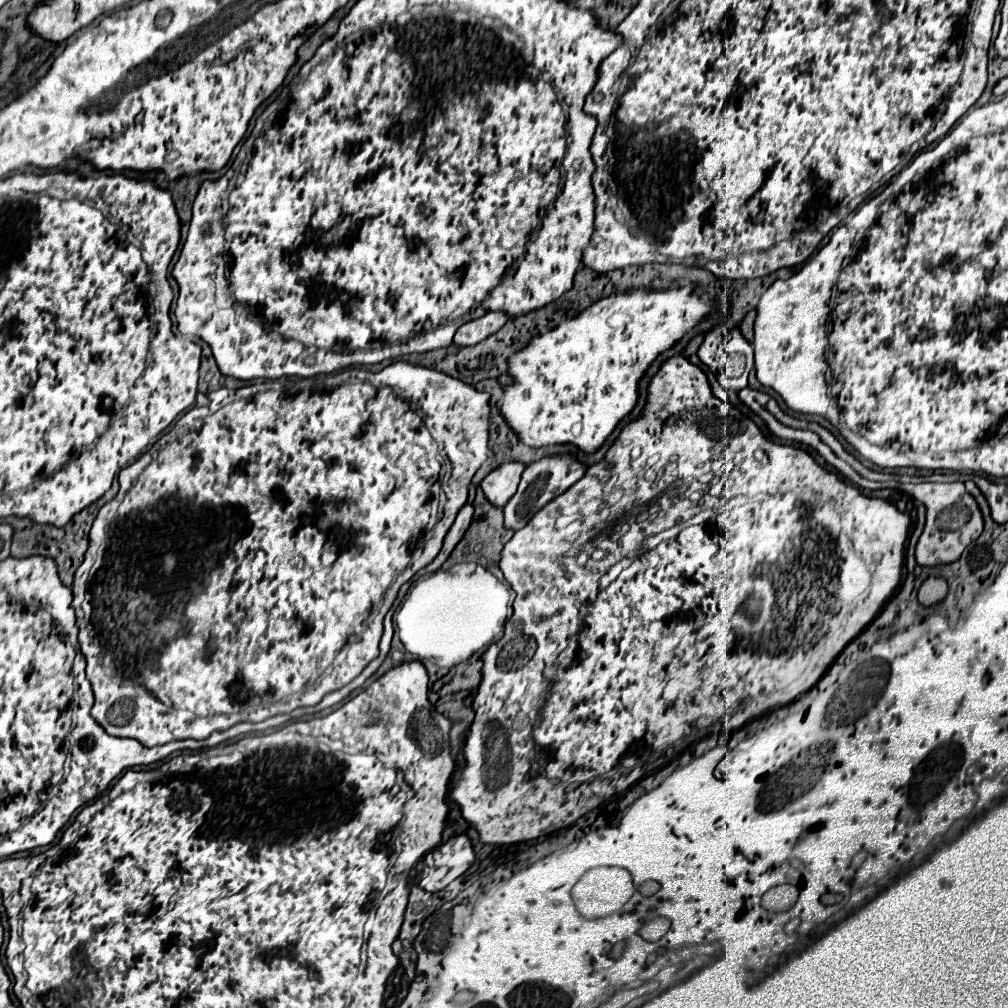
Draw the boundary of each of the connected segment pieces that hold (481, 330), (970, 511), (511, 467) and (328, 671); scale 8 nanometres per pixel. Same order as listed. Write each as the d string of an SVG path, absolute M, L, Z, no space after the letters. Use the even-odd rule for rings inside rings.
M488 312L482 318L476 318L472 322L462 324L462 328L456 332L454 336L454 344L458 346L470 346L476 344L488 336L492 336L492 332L500 330L504 326L504 322L508 320L508 316L504 312Z
M962 482L952 484L894 484L898 490L920 500L928 508L926 528L916 546L916 562L920 566L940 566L956 562L968 544L972 544L984 528L984 518L976 500L966 492Z
M504 464L504 468L496 468L496 472L490 472L482 480L482 490L488 502L502 508L516 494L522 472L524 468L520 468L520 464Z
M394 362L378 374L370 370L349 368L338 374L326 376L322 374L314 378L264 380L238 390L220 388L208 392L206 406L190 408L172 426L172 430L159 440L160 452L146 468L145 463L141 465L142 457L140 457L136 463L120 471L119 491L113 500L99 510L89 533L89 547L84 561L75 572L71 586L74 596L72 606L76 612L76 625L80 628L78 640L88 664L86 676L94 692L92 706L94 720L110 736L134 738L142 746L152 748L184 738L204 740L214 730L218 732L228 730L238 722L262 722L270 716L286 714L302 706L316 706L328 692L350 684L368 666L368 662L378 656L382 620L390 610L392 602L396 600L398 588L404 582L408 582L422 566L428 566L436 558L436 554L442 548L442 540L448 528L452 526L458 510L468 502L470 480L488 458L488 414L490 414L488 400L490 400L488 394L478 392L476 388L452 376L446 376L432 368L414 366L408 362ZM246 458L254 458L252 462L256 462L256 466L250 464L252 468L248 468ZM446 458L452 464L452 472L446 492L448 500L442 510L442 516L438 518L438 496L442 490L442 478L446 474L444 472ZM164 554L172 554L176 558L176 566L170 564L164 566Z

